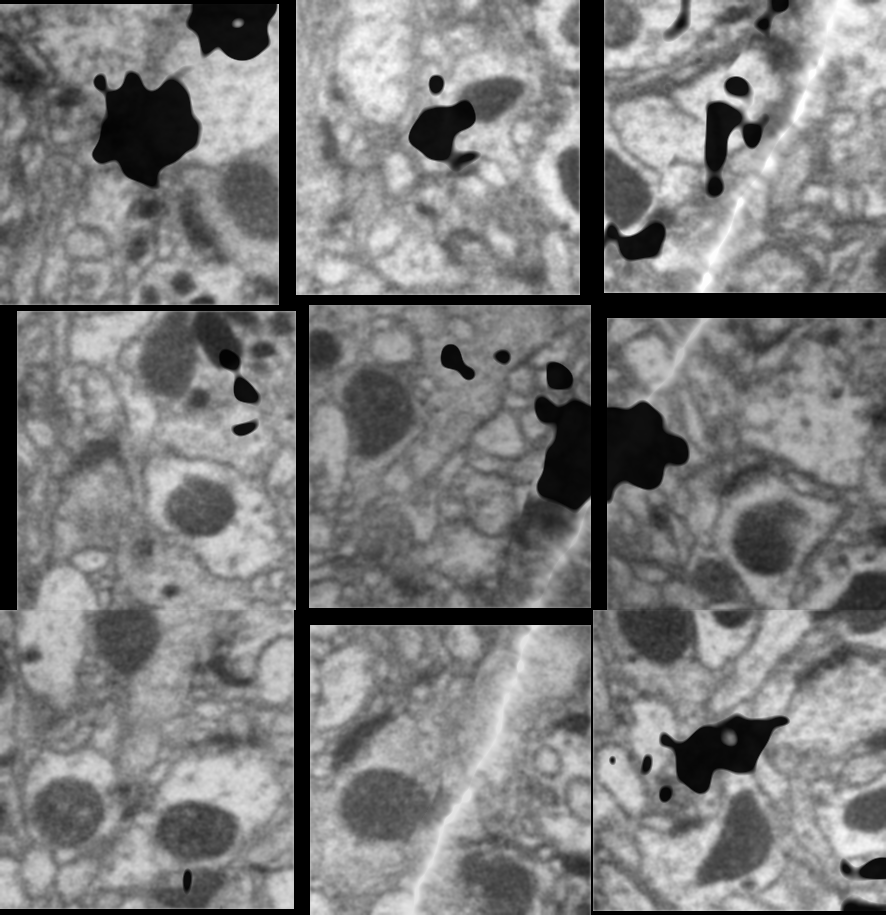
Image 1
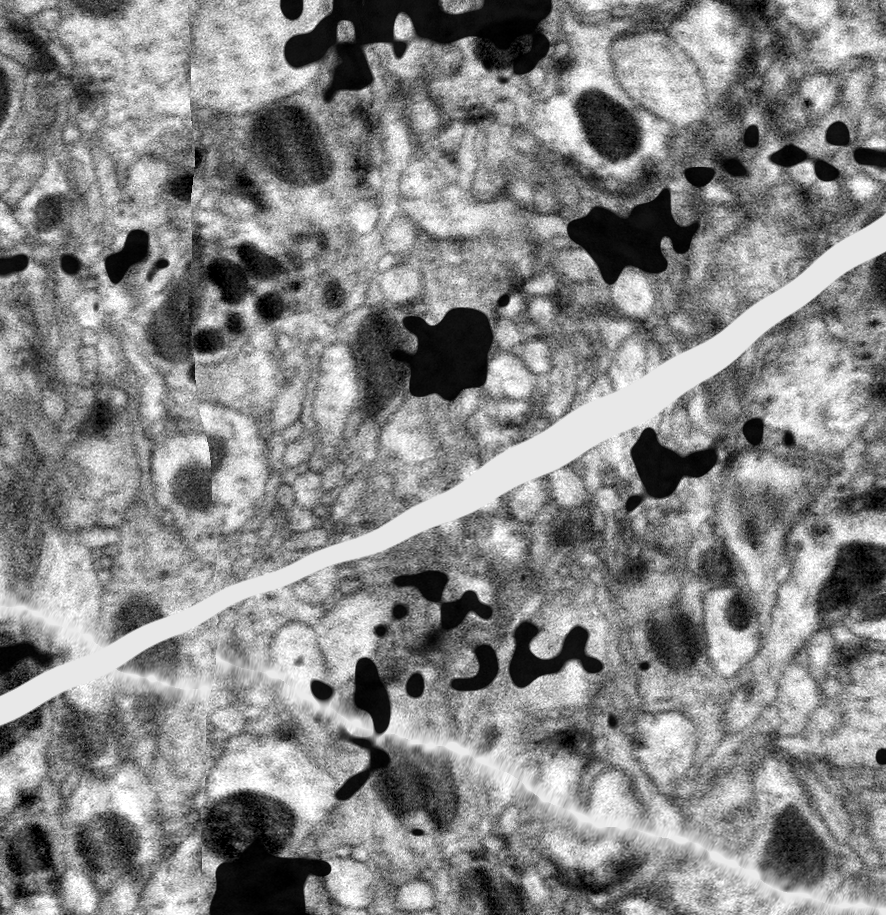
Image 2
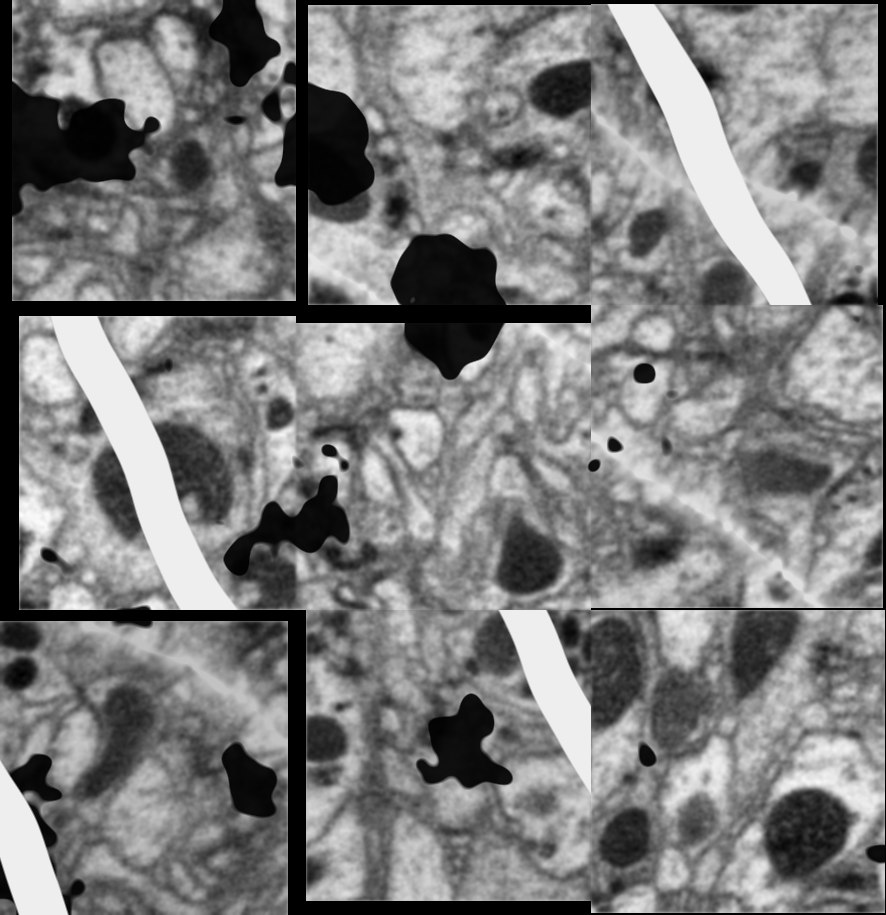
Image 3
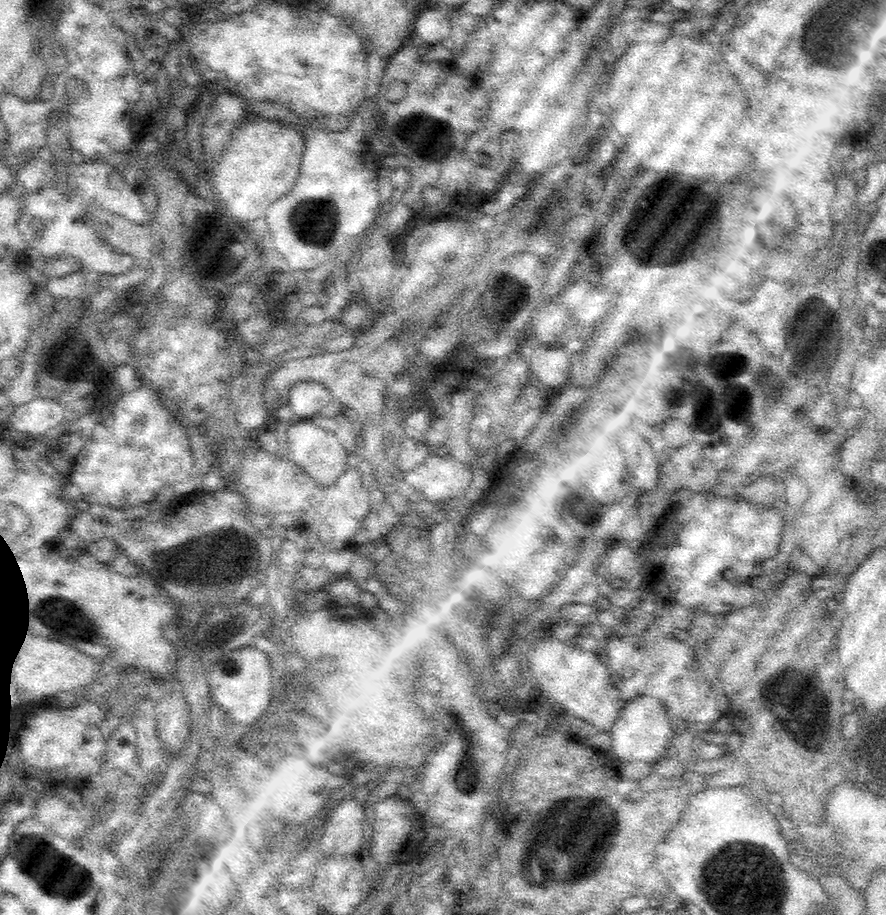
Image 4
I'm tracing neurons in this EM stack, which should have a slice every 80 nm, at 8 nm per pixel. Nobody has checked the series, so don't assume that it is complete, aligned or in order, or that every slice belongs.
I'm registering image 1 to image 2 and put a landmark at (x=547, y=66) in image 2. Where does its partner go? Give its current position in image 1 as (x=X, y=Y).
(x=529, y=123)

